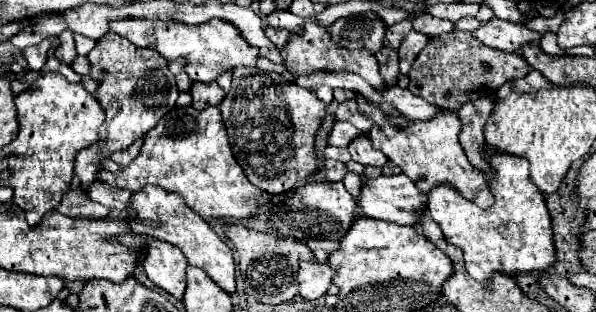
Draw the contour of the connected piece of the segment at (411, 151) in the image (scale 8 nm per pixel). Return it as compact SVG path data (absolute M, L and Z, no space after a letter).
M358 94L358 100L356 100L356 102L358 102L360 112L362 112L364 116L368 116L372 122L376 122L376 128L372 128L370 134L368 134L368 138L370 138L372 144L374 144L374 148L380 150L380 152L384 152L384 156L386 156L390 162L394 162L396 166L400 166L402 174L406 174L408 178L412 178L414 184L416 184L422 192L430 192L432 188L436 188L436 186L440 186L440 184L450 184L450 186L456 188L466 200L478 204L480 208L490 208L490 206L492 206L494 196L492 196L492 192L490 192L490 188L488 188L486 176L484 176L480 170L476 170L476 168L468 162L468 158L466 158L466 154L464 154L464 150L462 150L462 146L460 146L460 142L458 142L460 120L458 120L458 114L456 114L456 112L450 112L450 110L440 112L440 114L438 114L434 120L430 120L430 122L412 122L412 120L410 120L410 126L408 126L408 128L398 130L398 128L392 128L392 126L388 124L388 120L386 120L388 116L386 116L380 108L372 106L372 104L370 104L368 100L364 100L360 94Z

